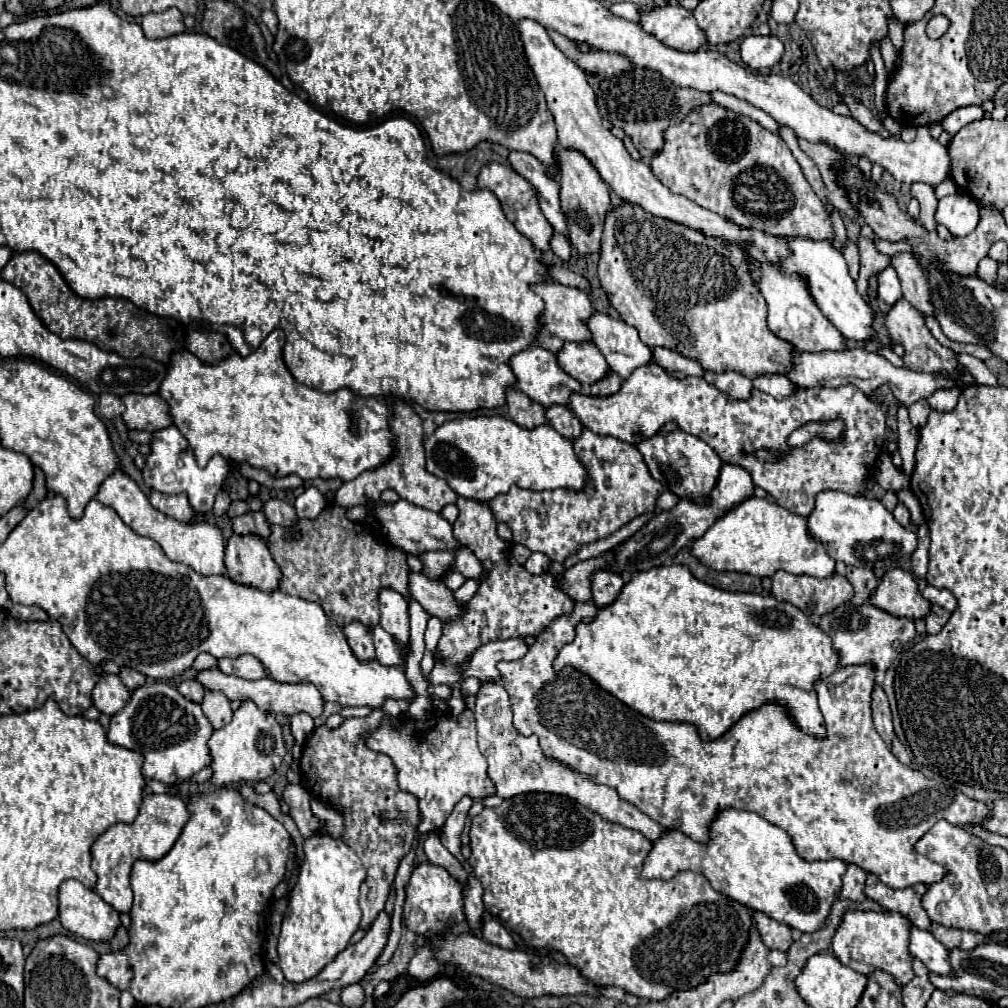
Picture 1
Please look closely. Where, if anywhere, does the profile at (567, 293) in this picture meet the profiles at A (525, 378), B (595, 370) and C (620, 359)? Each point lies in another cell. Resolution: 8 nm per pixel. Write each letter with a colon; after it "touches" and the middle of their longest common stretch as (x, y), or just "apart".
A: touches (545, 348)
B: touches (572, 341)
C: touches (586, 325)

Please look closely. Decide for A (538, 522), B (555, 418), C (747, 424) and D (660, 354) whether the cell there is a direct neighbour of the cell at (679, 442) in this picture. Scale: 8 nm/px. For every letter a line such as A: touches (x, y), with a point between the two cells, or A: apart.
A: touches (648, 467)
B: apart
C: touches (704, 442)
D: apart

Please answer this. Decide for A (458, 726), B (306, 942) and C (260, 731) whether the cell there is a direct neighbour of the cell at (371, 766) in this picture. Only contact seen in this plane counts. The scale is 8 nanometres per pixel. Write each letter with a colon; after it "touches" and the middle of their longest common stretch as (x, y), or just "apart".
A: touches (400, 788)
B: touches (364, 877)
C: apart

